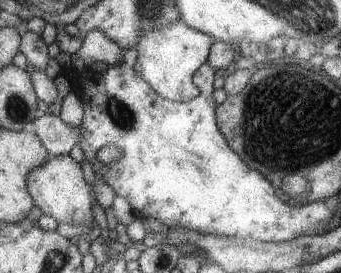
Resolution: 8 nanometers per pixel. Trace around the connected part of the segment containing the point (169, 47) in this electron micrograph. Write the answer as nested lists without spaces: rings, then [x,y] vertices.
[[[181,21],[143,32],[133,46],[137,52],[135,72],[161,97],[173,101],[190,100],[197,92],[192,82],[193,74],[207,59],[213,42],[209,36],[185,26]]]

